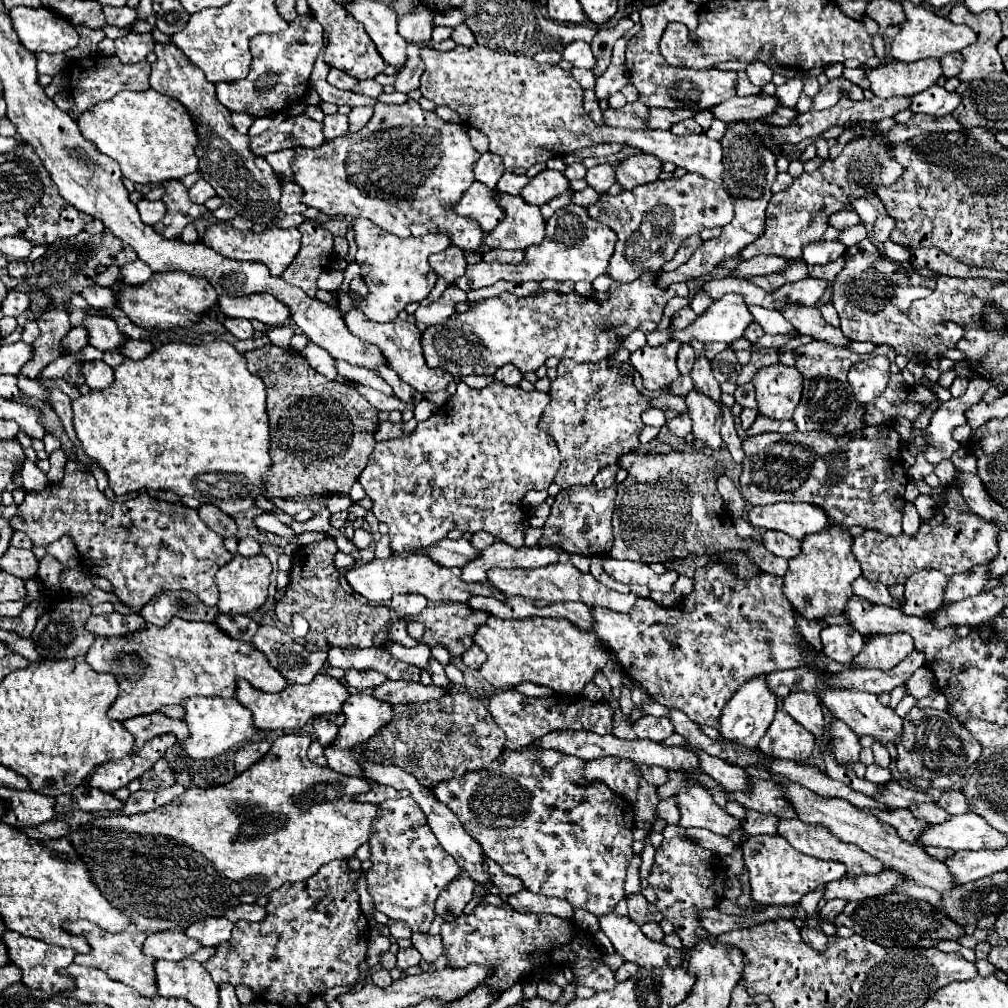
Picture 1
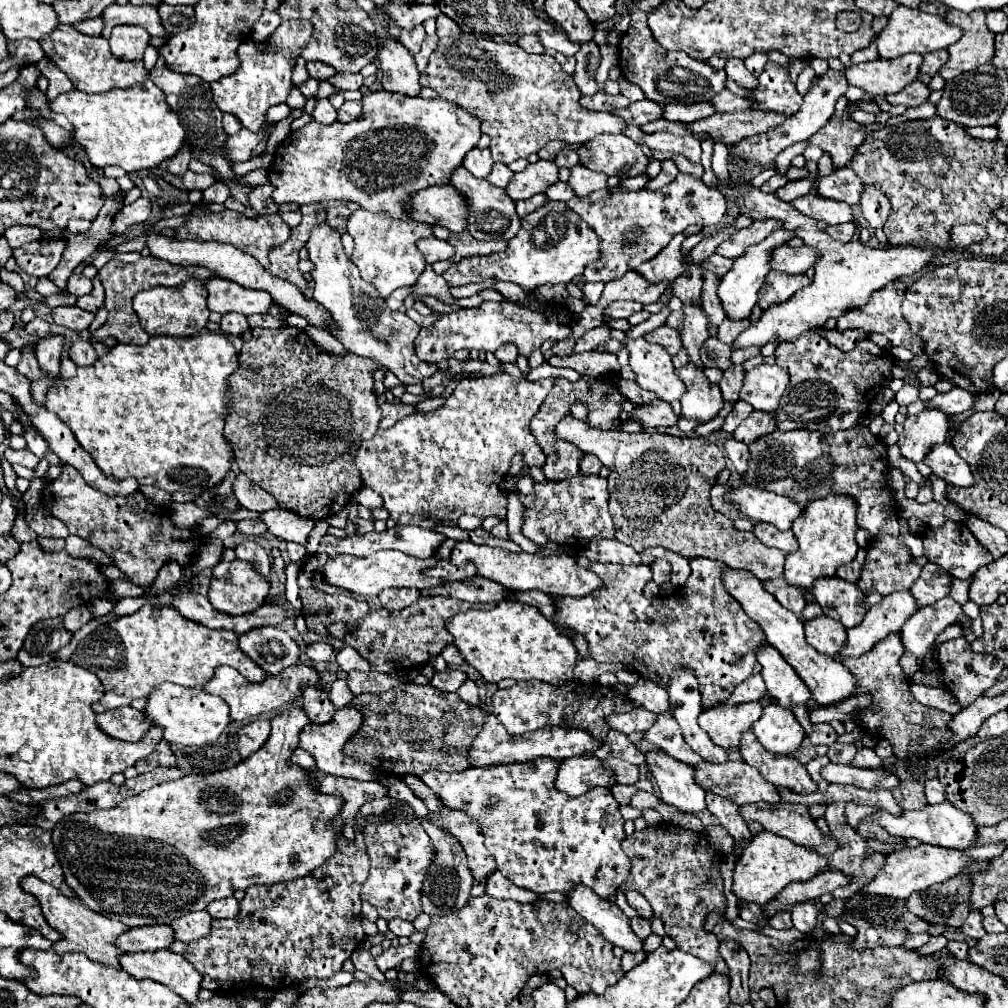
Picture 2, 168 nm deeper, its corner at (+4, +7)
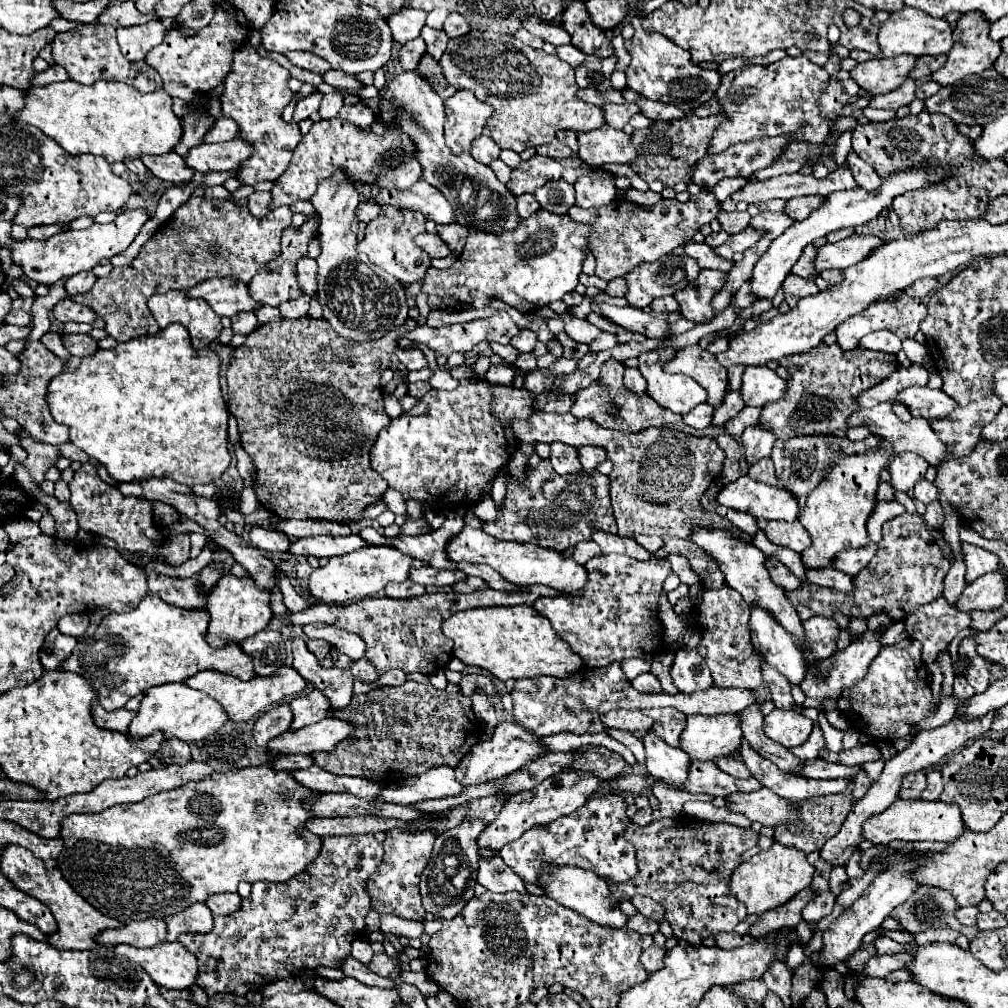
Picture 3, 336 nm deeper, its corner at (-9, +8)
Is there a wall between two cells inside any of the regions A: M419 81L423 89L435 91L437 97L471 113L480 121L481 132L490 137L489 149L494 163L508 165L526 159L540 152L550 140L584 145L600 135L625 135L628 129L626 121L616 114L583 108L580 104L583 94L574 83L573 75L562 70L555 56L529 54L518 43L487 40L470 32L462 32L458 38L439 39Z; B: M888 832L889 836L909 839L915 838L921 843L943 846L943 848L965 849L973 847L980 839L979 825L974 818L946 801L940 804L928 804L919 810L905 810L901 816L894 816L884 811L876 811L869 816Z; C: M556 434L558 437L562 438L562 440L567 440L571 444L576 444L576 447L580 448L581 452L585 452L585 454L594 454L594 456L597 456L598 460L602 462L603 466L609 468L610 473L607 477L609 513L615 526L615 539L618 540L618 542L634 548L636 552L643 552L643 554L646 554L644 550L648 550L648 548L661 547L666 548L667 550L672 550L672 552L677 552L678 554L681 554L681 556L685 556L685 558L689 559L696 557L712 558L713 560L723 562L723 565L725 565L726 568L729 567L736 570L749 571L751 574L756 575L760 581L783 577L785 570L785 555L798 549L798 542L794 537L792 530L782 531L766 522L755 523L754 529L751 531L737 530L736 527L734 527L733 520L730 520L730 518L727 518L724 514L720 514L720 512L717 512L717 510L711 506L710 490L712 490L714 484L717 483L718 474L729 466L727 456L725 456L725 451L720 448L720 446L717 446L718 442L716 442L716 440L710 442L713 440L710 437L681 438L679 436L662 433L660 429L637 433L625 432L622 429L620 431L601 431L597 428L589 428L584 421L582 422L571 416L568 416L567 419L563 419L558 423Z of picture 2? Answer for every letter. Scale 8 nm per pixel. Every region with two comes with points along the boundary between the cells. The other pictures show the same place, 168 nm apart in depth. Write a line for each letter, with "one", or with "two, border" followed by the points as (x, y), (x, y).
A: one
B: one
C: two, border (750, 531), (765, 545), (775, 547), (785, 554)

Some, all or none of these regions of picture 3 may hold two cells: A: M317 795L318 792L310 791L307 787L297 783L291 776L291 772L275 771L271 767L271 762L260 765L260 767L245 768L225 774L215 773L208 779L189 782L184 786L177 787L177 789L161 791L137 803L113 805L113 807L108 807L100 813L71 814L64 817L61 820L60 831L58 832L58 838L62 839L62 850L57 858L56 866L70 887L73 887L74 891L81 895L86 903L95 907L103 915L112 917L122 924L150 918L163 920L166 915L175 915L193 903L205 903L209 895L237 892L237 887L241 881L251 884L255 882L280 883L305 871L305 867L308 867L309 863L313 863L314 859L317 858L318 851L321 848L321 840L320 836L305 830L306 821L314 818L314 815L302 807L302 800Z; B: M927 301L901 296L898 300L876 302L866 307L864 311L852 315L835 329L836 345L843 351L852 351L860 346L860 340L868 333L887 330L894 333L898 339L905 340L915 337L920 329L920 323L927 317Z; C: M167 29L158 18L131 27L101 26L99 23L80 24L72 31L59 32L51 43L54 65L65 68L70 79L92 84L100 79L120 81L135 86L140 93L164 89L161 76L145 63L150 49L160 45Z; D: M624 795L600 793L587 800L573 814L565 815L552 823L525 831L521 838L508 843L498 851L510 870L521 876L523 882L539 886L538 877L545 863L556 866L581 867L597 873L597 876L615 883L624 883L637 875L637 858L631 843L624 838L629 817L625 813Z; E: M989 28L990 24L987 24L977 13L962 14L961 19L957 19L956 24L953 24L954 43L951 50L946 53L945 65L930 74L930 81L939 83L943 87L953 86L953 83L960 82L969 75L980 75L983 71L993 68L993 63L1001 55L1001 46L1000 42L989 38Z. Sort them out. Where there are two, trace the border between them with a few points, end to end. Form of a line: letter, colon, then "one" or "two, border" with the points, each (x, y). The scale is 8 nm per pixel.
A: one
B: one
C: two, border (116, 28), (115, 38), (120, 52), (129, 60), (143, 60)
D: one
E: one

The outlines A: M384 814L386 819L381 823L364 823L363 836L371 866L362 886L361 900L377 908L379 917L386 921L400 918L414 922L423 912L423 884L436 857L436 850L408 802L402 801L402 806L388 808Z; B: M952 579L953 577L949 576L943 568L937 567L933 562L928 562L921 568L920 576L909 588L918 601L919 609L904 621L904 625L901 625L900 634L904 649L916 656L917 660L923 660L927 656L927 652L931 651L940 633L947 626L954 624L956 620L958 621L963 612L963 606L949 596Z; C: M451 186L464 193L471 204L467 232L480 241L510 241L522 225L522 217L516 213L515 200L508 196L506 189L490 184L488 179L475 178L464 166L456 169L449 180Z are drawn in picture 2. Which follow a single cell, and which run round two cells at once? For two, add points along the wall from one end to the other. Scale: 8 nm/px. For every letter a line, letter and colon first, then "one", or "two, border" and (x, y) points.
A: one
B: two, border (948, 595), (933, 603), (919, 608)
C: one

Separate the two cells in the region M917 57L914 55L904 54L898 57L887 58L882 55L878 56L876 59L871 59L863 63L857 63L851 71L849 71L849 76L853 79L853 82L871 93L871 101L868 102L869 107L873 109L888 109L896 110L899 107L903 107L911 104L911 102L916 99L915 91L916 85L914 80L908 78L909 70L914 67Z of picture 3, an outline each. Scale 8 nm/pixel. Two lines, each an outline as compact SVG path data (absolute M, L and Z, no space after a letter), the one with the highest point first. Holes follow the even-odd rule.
M909 54L893 58L880 55L876 59L857 63L848 73L853 82L871 95L889 93L908 78L909 70L917 59Z
M905 78L893 91L889 93L872 95L871 101L868 102L869 107L873 109L888 109L896 110L911 104L916 99L915 97L916 85L914 80Z

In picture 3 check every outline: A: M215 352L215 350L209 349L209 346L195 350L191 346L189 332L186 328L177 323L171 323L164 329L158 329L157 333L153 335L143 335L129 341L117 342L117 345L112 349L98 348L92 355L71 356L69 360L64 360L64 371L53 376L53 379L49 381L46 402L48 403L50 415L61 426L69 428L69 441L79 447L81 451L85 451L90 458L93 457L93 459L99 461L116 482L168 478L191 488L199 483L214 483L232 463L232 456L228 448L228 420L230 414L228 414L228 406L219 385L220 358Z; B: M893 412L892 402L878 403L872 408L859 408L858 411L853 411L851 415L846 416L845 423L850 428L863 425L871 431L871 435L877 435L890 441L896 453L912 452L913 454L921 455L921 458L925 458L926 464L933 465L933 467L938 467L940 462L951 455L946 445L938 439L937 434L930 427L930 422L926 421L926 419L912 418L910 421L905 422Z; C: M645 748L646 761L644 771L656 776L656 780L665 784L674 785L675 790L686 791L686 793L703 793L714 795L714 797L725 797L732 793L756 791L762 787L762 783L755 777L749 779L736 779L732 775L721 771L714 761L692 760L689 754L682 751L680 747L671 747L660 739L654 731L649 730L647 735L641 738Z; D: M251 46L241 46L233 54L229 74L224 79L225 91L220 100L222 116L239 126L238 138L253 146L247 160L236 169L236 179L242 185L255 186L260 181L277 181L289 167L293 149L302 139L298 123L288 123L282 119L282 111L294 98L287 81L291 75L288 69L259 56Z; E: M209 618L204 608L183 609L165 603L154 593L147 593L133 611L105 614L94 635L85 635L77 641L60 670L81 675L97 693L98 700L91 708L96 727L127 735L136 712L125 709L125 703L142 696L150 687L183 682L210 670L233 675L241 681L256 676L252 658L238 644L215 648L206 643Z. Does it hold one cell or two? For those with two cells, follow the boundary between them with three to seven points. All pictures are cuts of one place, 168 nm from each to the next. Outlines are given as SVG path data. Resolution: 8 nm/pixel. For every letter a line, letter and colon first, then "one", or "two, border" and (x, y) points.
A: one
B: one
C: two, border (692, 760), (688, 765), (685, 778), (679, 784), (674, 785)
D: one
E: two, border (97, 700), (106, 710), (123, 708)

